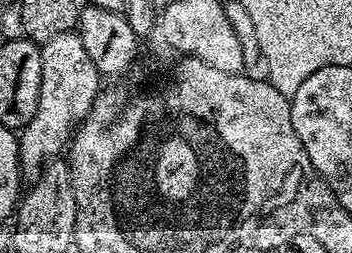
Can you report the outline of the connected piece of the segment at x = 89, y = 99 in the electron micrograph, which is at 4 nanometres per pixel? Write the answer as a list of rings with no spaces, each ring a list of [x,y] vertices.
[[[78,31],[57,34],[57,38],[41,45],[41,94],[37,100],[37,114],[33,114],[33,118],[18,133],[19,171],[24,181],[35,181],[47,167],[49,158],[58,157],[68,147],[73,129],[91,113],[91,107],[100,99],[99,80],[101,81],[101,74],[93,58],[89,58],[89,53],[85,50],[85,42],[81,42]]]

